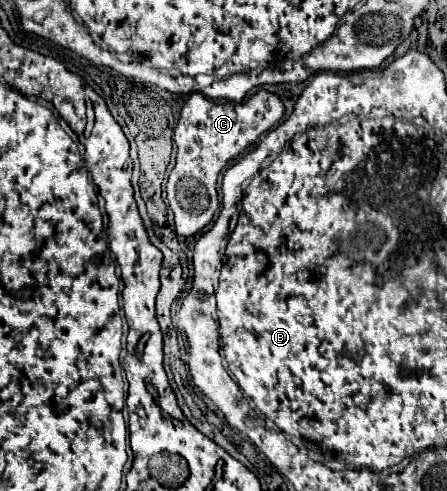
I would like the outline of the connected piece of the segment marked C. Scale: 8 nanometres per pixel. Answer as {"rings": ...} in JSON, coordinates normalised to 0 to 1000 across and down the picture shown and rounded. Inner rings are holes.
{"rings":[[[577,183],[559,204],[537,212],[483,208],[447,187],[416,200],[389,265],[394,334],[380,346],[371,375],[371,403],[389,432],[398,481],[434,481],[474,452],[488,428],[488,354],[515,326],[550,310],[555,297],[564,297],[591,269],[613,261],[635,236],[635,224],[631,204],[600,183]]]}

